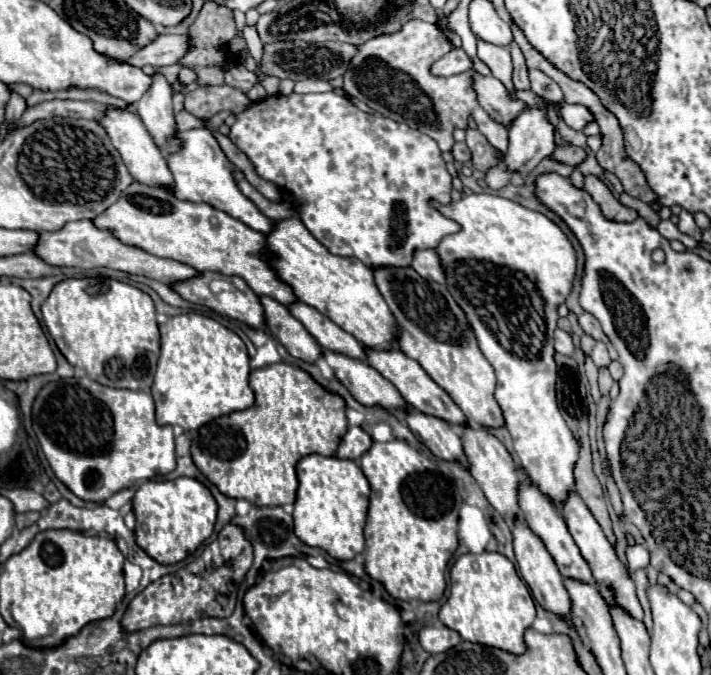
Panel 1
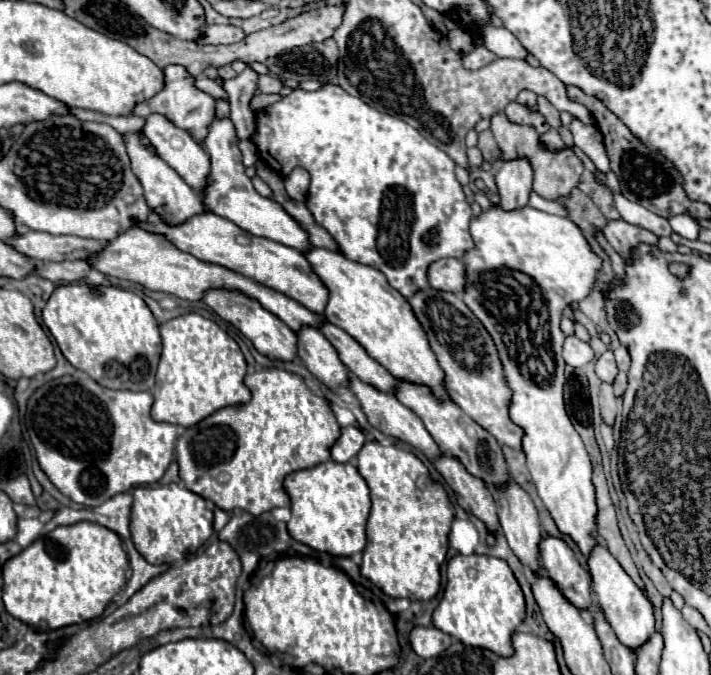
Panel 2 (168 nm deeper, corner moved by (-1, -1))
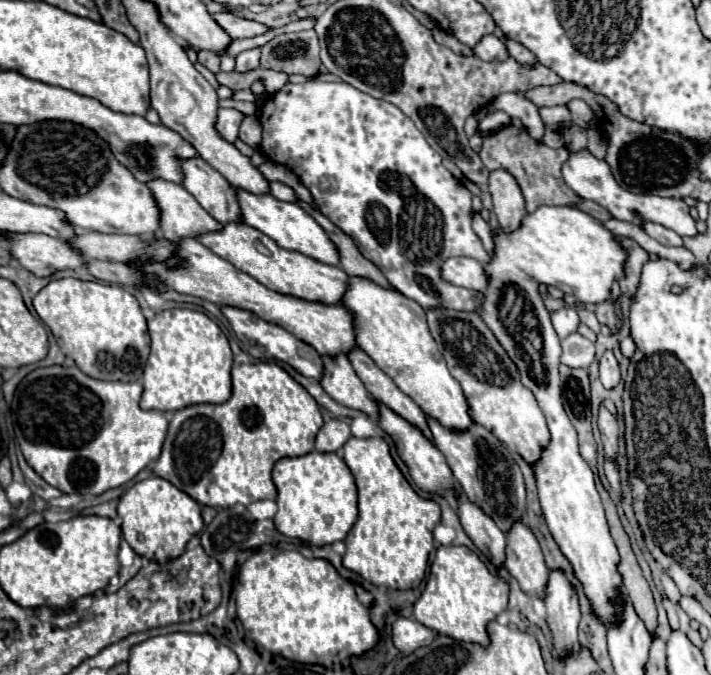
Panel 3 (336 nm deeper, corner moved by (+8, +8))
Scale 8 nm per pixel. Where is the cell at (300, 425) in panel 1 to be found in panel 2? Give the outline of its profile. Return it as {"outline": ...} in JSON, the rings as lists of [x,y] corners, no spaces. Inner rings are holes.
{"outline":[[[263,368],[245,376],[245,386],[253,394],[247,404],[221,408],[183,432],[177,442],[177,462],[181,480],[191,492],[211,500],[221,510],[229,512],[233,508],[241,508],[253,516],[259,516],[277,506],[289,506],[289,496],[283,488],[285,476],[301,468],[327,462],[331,458],[331,446],[341,434],[341,426],[337,424],[331,404],[313,394],[305,380],[293,372],[281,368]]]}

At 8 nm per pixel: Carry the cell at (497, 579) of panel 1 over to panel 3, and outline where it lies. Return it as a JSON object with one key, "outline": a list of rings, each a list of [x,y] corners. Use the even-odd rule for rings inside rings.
{"outline":[[[446,545],[436,549],[430,575],[420,599],[414,603],[414,619],[428,629],[456,641],[490,645],[486,625],[508,605],[508,585],[488,571],[480,557],[464,545]]]}

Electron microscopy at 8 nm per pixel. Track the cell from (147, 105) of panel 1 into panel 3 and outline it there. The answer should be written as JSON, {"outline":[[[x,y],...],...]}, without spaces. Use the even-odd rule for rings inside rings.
{"outline":[[[202,157],[182,163],[184,189],[220,223],[242,221],[238,213],[238,197],[234,197],[234,187],[212,169]]]}

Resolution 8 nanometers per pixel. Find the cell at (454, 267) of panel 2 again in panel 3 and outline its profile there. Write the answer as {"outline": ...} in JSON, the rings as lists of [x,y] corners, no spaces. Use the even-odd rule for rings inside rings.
{"outline":[[[454,257],[442,265],[442,277],[466,289],[482,291],[486,289],[486,271],[484,265],[472,257]]]}

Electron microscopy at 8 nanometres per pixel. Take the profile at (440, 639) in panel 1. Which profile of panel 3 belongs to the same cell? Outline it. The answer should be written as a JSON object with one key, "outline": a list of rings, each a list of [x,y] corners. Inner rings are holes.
{"outline":[[[398,617],[392,623],[392,641],[402,655],[410,655],[418,647],[430,645],[432,639],[434,633],[422,623],[418,623],[414,617]]]}

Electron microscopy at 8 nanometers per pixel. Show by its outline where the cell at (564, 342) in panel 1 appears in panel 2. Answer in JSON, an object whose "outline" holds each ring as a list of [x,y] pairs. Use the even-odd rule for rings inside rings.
{"outline":[[[567,336],[563,344],[563,358],[569,366],[585,366],[595,356],[587,342],[581,342],[577,336]]]}

